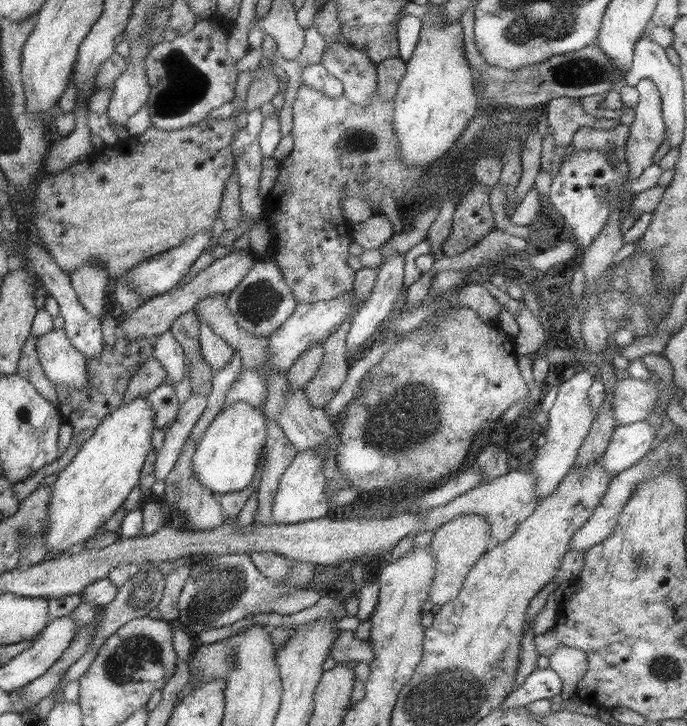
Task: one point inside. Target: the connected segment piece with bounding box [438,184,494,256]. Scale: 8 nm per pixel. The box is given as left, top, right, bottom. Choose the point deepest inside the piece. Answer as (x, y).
(472, 218)

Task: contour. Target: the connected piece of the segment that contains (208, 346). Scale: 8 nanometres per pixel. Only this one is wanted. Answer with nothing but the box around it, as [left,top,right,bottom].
[197,321,233,374]

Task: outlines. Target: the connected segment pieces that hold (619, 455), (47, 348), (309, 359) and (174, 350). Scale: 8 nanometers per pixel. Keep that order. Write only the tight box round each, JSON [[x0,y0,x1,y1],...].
[[599,420,660,476],[35,328,87,390],[287,340,323,390],[152,330,185,384]]

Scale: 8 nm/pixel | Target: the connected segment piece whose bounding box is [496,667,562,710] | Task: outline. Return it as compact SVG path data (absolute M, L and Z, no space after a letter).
M548 667L545 669L531 671L525 681L521 685L516 686L499 703L497 710L505 710L505 708L517 708L517 706L527 706L533 700L541 700L541 698L549 699L555 694L559 694L562 689L562 682L559 676L550 670Z

